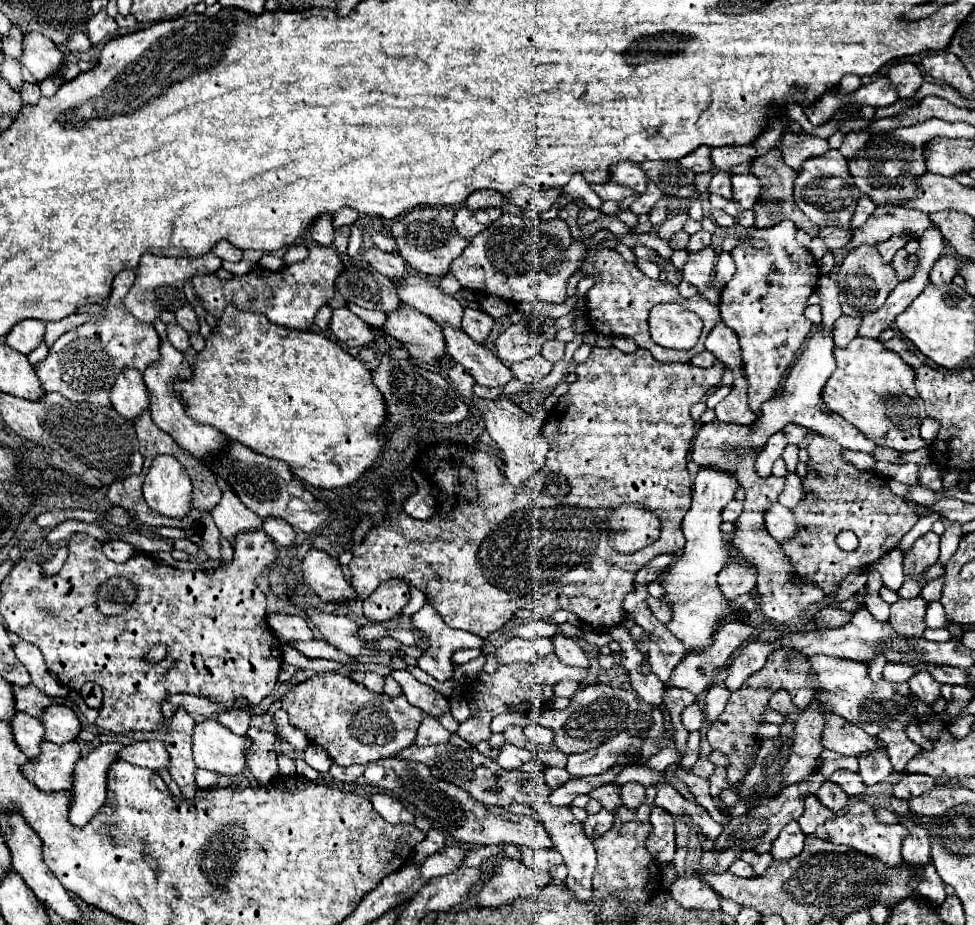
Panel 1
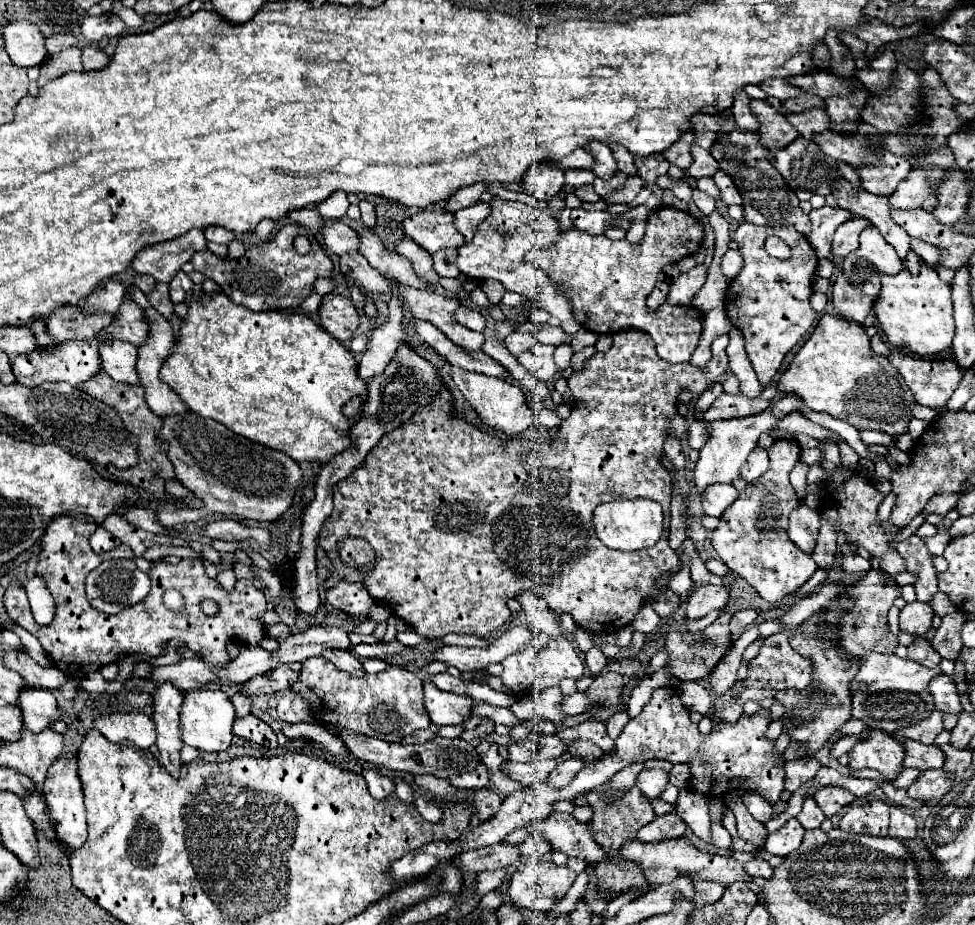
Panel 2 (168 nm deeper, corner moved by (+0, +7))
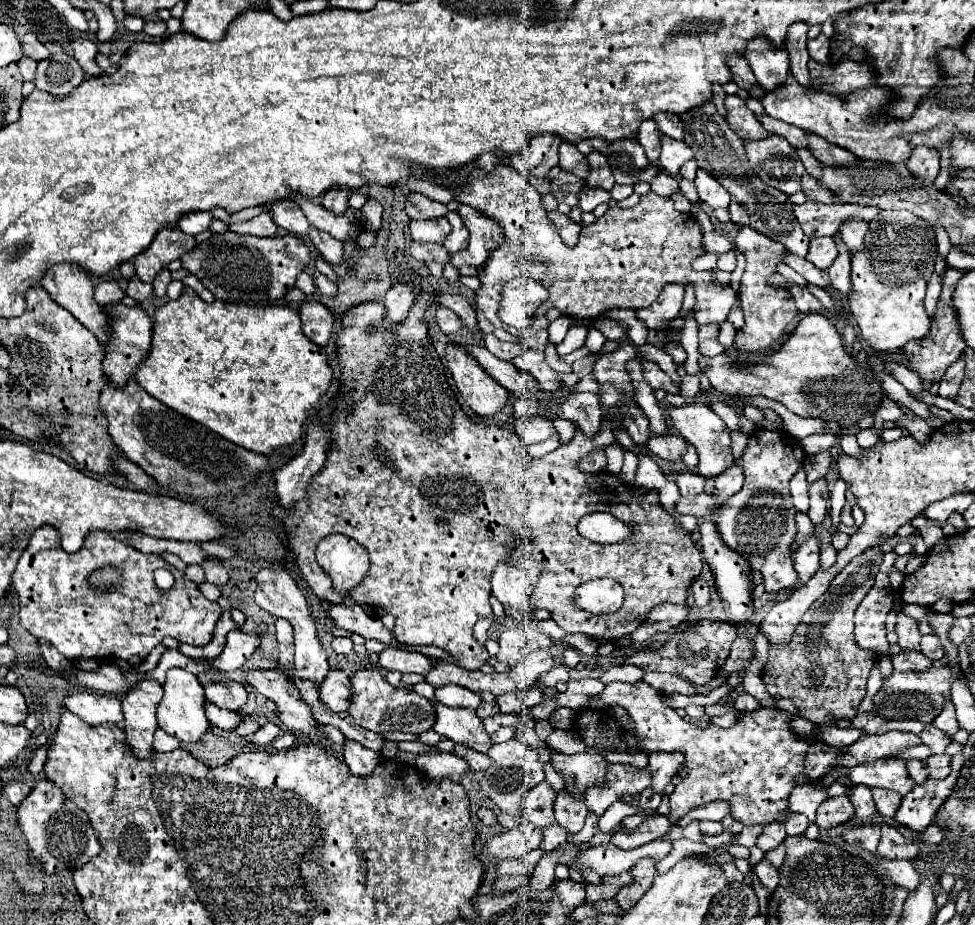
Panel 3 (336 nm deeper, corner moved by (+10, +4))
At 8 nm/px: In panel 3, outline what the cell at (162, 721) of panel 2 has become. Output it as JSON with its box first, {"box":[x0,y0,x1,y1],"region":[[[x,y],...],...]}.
{"box":[122,679,162,759],"region":[[[154,679],[140,681],[130,693],[122,697],[122,713],[124,713],[124,731],[128,745],[134,755],[140,759],[148,759],[154,753],[154,733],[158,729],[156,723],[156,705],[162,697],[162,685]]]}

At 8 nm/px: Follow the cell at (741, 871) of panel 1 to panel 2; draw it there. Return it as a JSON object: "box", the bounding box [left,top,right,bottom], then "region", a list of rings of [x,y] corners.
{"box":[744,858,774,880],"region":[[[754,858],[754,860],[746,862],[744,868],[746,868],[746,872],[748,872],[750,876],[754,876],[754,878],[770,880],[770,878],[774,876],[774,868],[772,868],[768,862],[764,862],[762,858]]]}

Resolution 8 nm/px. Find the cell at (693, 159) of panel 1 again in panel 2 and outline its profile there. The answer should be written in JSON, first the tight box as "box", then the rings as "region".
{"box":[662,132,694,168],"region":[[[684,132],[670,148],[666,148],[662,152],[662,156],[670,162],[670,164],[676,164],[678,168],[684,168],[684,166],[690,166],[690,146],[694,142],[694,134],[690,132]]]}

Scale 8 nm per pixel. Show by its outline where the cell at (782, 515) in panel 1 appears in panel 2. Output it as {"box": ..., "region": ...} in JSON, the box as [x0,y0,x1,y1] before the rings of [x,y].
{"box":[788,506,820,556],"region":[[[798,506],[794,514],[790,514],[788,536],[808,556],[814,552],[818,530],[820,530],[820,512],[810,510],[808,506]]]}

